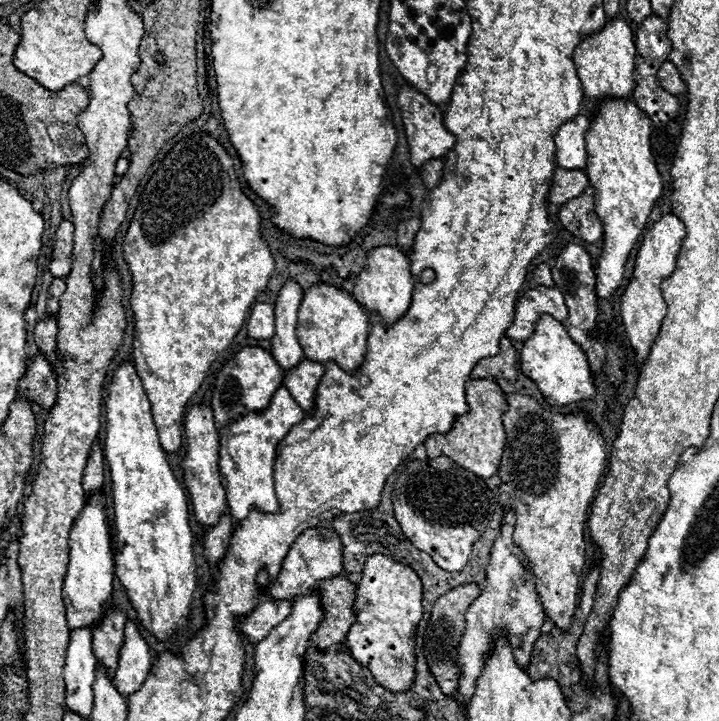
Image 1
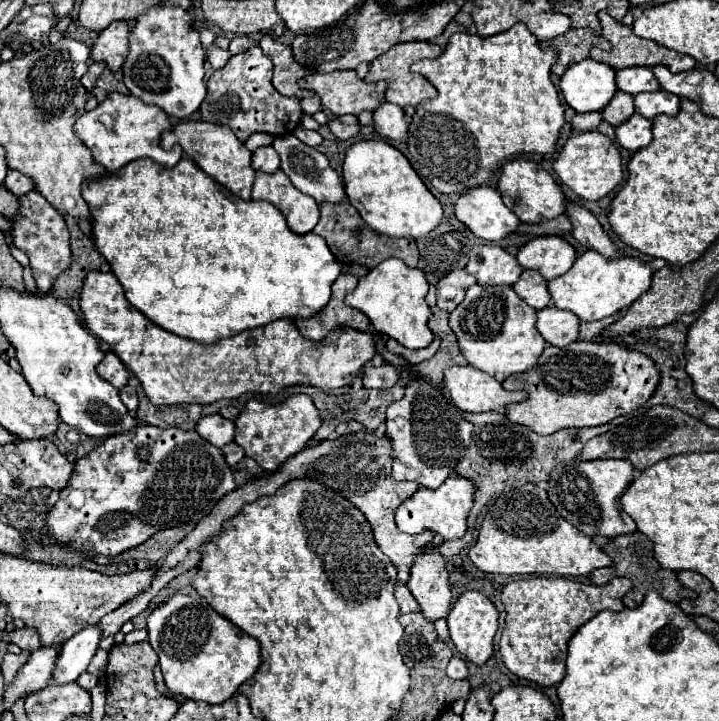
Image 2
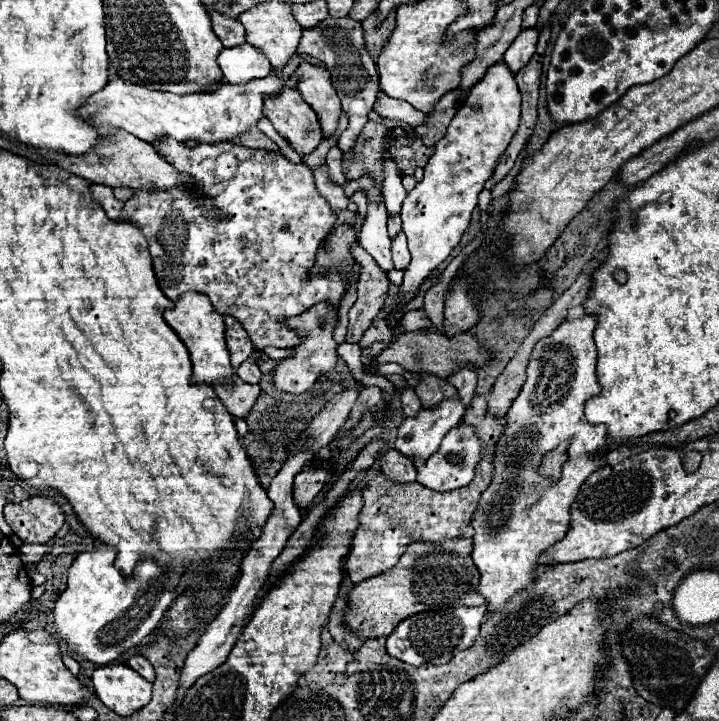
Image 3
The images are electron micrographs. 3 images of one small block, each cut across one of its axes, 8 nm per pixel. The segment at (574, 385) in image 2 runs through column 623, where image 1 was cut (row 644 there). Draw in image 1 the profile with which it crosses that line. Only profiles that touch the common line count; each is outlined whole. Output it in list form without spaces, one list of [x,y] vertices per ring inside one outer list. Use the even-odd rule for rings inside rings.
[[[382,554],[366,558],[362,580],[356,586],[354,608],[358,616],[346,634],[346,646],[350,648],[352,658],[368,668],[374,680],[390,692],[410,690],[416,674],[414,632],[424,614],[422,582],[418,574],[412,568]]]

